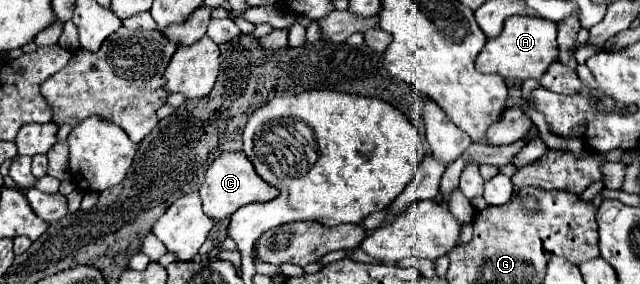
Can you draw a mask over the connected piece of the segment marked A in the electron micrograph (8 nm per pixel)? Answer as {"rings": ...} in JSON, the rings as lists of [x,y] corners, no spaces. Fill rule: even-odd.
{"rings":[[[510,17],[504,21],[504,29],[498,37],[488,39],[480,55],[476,57],[476,69],[480,73],[498,73],[510,79],[540,79],[548,65],[558,59],[556,23],[536,17]]]}

